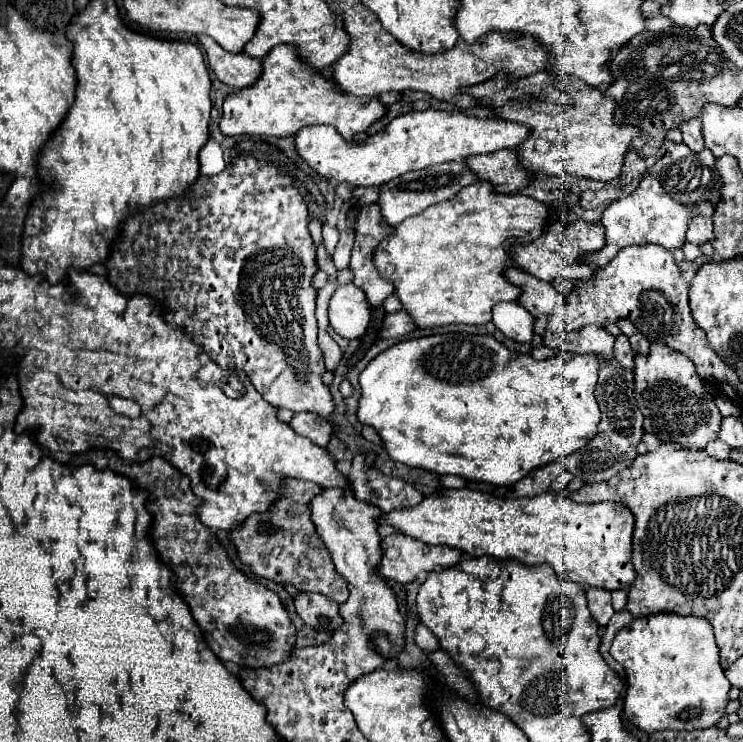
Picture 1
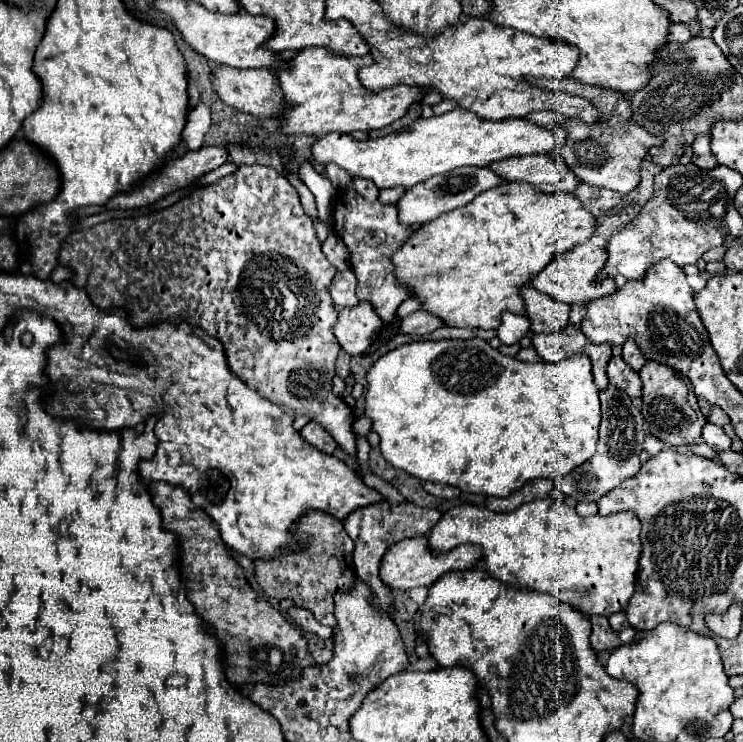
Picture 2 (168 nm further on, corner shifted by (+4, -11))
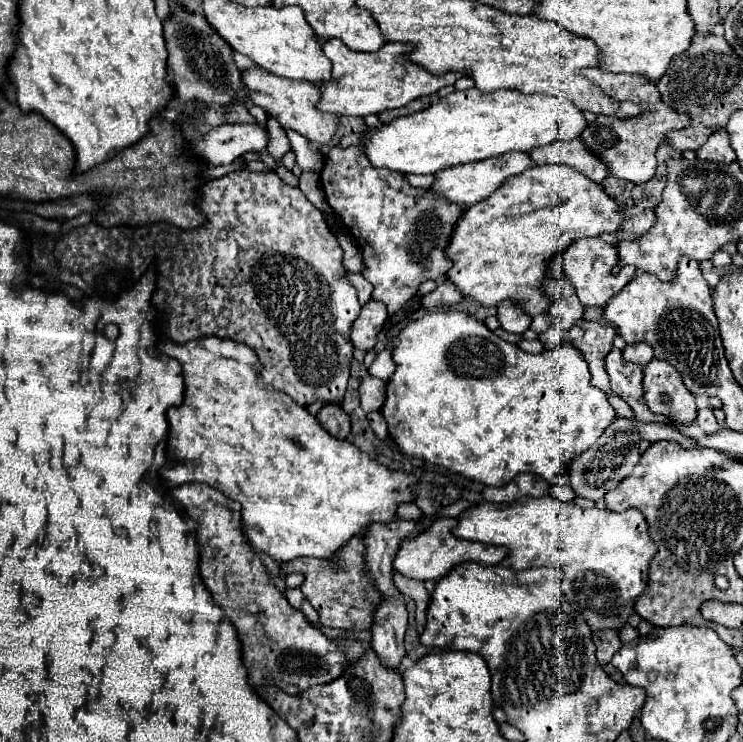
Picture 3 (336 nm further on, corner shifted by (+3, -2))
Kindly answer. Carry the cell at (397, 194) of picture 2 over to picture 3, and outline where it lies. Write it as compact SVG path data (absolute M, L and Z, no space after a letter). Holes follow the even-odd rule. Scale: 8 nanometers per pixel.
M407 173L405 179L407 179L407 183L409 183L411 187L429 189L429 185L431 185L431 181L433 181L433 175L411 175L411 173Z

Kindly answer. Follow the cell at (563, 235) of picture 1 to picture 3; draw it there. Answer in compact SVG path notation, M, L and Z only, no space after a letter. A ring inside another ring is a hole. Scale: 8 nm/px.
M591 237L591 239L577 239L575 243L571 243L571 247L567 247L559 259L557 265L561 267L561 271L565 273L567 281L575 287L575 293L579 297L579 301L589 307L589 305L597 305L603 307L615 293L619 293L634 276L636 267L630 266L630 271L620 271L613 275L611 269L617 265L617 249L603 241L601 237Z

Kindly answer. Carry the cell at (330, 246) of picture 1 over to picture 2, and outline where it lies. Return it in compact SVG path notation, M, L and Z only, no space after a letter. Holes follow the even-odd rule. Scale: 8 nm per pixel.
M304 160L298 168L298 178L308 186L308 190L314 194L316 198L316 208L318 208L318 218L322 218L324 222L328 222L330 230L332 230L332 224L330 224L330 204L332 204L332 198L334 198L334 188L332 188L332 182L328 180L326 174L318 172L314 168L314 164L310 160Z

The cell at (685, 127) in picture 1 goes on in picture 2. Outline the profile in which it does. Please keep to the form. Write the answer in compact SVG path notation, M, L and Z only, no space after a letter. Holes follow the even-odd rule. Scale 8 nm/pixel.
M698 136L696 142L694 142L694 156L692 156L692 162L698 166L698 168L716 168L718 162L714 160L714 154L710 150L710 136Z

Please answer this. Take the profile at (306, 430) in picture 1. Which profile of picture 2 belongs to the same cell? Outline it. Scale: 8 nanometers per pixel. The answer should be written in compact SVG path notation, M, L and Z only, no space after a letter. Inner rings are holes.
M308 422L308 424L300 430L300 434L302 434L302 438L304 438L306 442L310 442L312 446L316 446L318 450L322 450L322 452L326 452L326 454L332 454L334 448L338 446L338 444L334 442L334 438L332 438L320 424L316 424L316 422Z

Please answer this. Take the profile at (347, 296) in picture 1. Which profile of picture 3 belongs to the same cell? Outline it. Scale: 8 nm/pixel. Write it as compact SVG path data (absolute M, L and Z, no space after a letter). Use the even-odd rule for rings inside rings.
M369 299L361 307L361 313L351 327L353 347L363 349L363 351L371 351L375 341L377 341L377 333L383 327L383 319L387 319L387 309L383 307L383 303L375 301L375 299Z

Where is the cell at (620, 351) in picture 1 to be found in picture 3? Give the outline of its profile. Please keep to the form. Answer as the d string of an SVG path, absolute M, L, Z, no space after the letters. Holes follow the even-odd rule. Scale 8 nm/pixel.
M611 349L611 353L605 357L605 371L611 379L613 391L629 403L633 409L635 417L643 423L657 421L665 427L675 429L666 423L667 418L664 415L653 415L643 399L643 369L635 363L627 363L621 355L621 349Z

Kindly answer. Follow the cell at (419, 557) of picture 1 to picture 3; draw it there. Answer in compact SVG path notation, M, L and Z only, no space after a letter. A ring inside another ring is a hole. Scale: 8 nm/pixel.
M435 519L428 528L421 531L417 537L411 539L403 539L395 559L393 559L393 567L397 573L411 577L411 579L433 579L437 581L439 577L443 577L453 565L463 563L463 561L475 561L481 565L497 565L505 559L507 549L505 547L495 547L495 545L487 545L487 543L477 543L477 541L467 541L467 539L457 539L451 535L451 529L457 525L457 519Z

